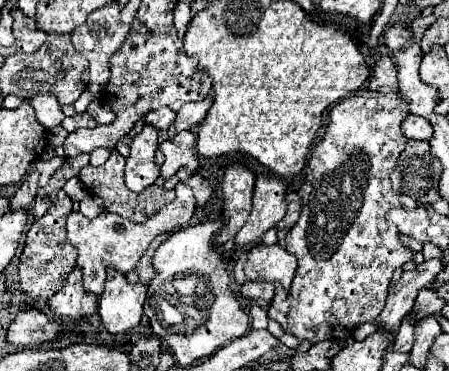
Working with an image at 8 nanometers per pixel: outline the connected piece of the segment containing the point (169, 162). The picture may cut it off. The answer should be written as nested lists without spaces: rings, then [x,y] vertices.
[[[181,132],[179,136],[187,136],[187,138],[173,138],[173,140],[165,140],[163,144],[159,144],[159,150],[165,156],[165,162],[161,166],[161,178],[167,180],[171,178],[179,168],[187,168],[187,172],[195,172],[199,166],[197,160],[197,152],[195,152],[195,138],[191,132]]]

